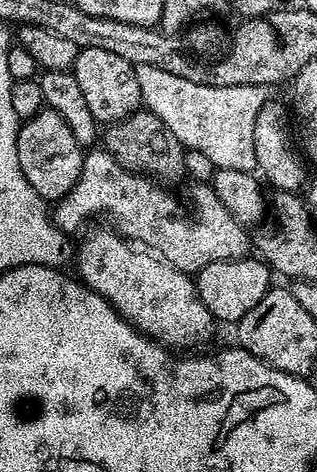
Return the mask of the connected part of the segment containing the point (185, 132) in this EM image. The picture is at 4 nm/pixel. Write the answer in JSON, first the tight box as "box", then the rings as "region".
{"box":[134,64,268,169],"region":[[[146,64],[134,66],[139,81],[142,104],[149,112],[158,115],[163,123],[174,132],[182,146],[205,154],[217,169],[257,169],[254,135],[259,111],[268,104],[266,86],[207,87],[192,83],[179,75],[168,74],[159,67]]]}

